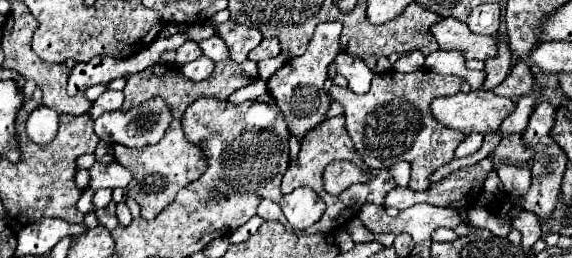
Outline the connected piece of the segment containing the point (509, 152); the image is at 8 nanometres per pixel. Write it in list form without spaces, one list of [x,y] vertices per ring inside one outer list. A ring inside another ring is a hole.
[[[513,133],[501,139],[501,143],[495,147],[495,151],[491,153],[491,157],[501,159],[501,161],[509,161],[509,163],[527,163],[533,159],[533,151],[527,149],[521,143],[521,133]]]

